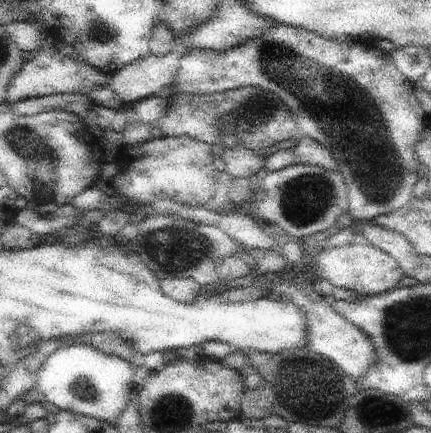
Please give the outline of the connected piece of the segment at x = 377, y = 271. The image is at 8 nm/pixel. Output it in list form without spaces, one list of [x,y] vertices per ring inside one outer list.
[[[361,240],[340,247],[323,249],[313,266],[317,267],[318,276],[329,281],[332,288],[340,286],[354,290],[362,297],[372,297],[392,291],[405,275],[391,254]]]

